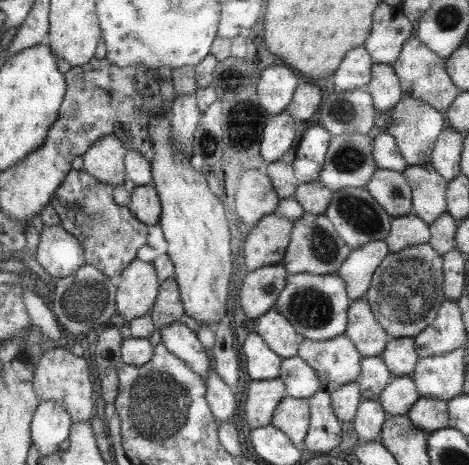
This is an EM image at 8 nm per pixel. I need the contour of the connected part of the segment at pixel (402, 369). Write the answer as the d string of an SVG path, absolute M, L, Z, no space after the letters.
M392 338L383 353L393 377L411 376L416 369L416 363L421 358L416 352L414 338Z

